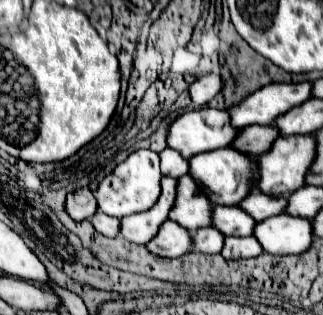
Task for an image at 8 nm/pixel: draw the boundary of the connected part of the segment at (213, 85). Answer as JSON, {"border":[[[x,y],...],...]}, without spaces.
{"border":[[[205,74],[201,78],[197,78],[189,90],[191,100],[195,104],[195,108],[207,104],[209,100],[213,100],[223,88],[223,78],[221,74]]]}

